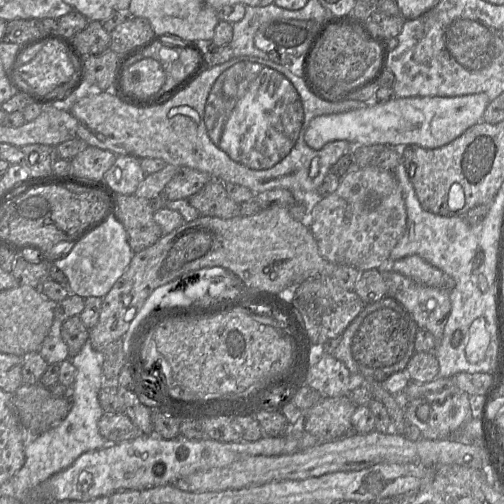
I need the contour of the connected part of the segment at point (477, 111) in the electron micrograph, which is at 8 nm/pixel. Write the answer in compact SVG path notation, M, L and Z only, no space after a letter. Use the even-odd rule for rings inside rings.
M485 93L454 97L393 97L385 102L374 101L360 109L313 118L305 132L305 141L315 150L337 140L346 140L353 145L385 145L394 148L418 145L428 149L439 148L482 121L490 101Z

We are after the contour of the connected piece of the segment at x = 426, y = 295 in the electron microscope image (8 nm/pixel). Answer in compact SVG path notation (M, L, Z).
M391 269L381 270L381 274L387 285L387 295L404 306L419 328L429 331L434 336L437 349L451 310L449 290L420 284Z

